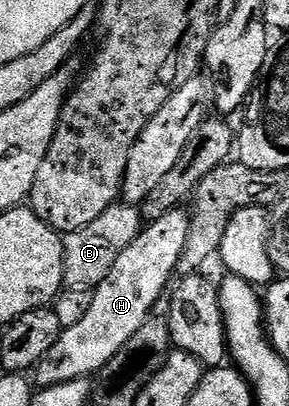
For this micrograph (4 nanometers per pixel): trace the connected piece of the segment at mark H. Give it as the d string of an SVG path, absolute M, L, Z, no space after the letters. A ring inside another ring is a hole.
M183 208L172 209L164 217L143 226L134 241L118 255L104 281L94 289L90 311L86 311L86 316L74 323L74 327L63 330L49 353L37 362L34 381L40 389L70 383L79 377L91 378L122 351L130 335L153 314L157 302L177 276L182 251L186 251L186 235L190 235L190 216Z

